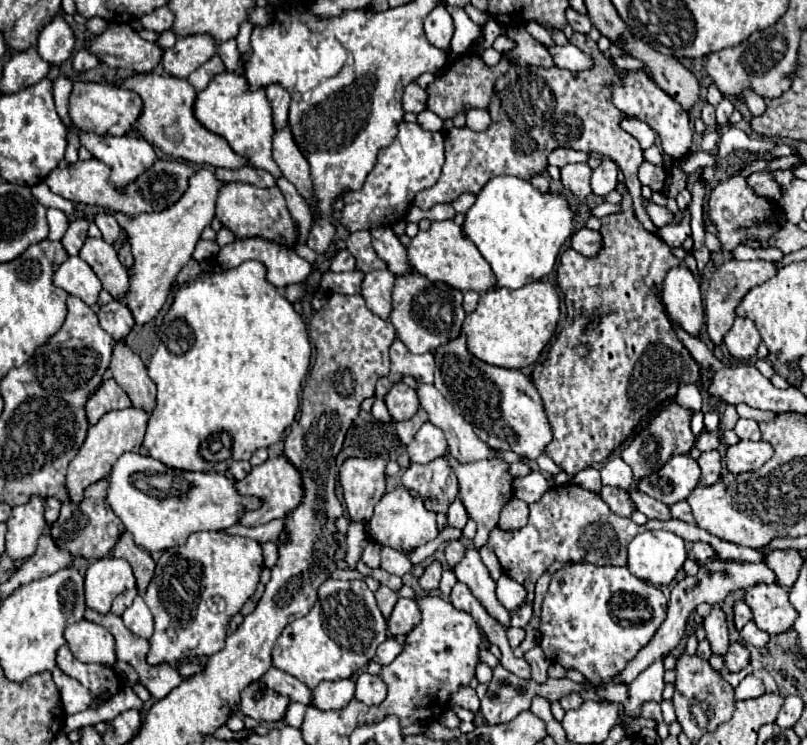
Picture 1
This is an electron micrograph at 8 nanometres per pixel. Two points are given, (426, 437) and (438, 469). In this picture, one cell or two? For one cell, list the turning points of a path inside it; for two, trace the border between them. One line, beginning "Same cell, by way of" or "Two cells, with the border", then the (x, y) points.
Two cells, with the border (411, 463), (426, 464), (430, 463), (430, 461), (434, 461), (434, 459), (437, 459), (438, 457), (445, 456)

